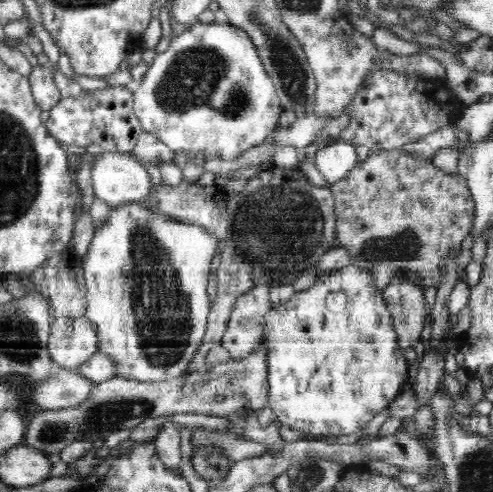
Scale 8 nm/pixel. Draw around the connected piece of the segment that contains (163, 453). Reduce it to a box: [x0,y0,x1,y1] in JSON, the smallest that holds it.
[153,422,182,474]

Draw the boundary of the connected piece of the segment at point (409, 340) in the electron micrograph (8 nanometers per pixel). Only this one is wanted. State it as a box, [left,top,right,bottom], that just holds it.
[383,280,426,348]

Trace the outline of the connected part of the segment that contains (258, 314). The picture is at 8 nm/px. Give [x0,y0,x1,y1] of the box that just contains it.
[221,284,273,359]

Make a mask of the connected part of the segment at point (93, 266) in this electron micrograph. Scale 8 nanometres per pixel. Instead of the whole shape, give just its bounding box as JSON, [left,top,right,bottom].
[82,203,217,383]

